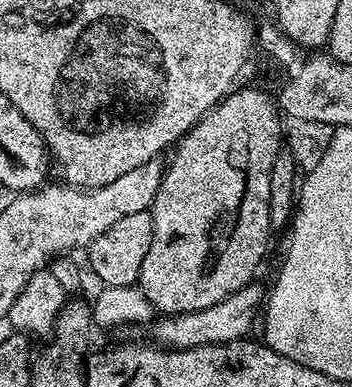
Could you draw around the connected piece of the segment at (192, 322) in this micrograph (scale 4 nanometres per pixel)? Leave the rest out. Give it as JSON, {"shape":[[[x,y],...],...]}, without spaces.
{"shape":[[[260,281],[247,283],[230,297],[210,305],[205,311],[187,311],[181,315],[170,315],[155,320],[156,339],[159,346],[170,351],[185,351],[191,347],[212,347],[215,343],[234,343],[249,334],[252,322],[261,314],[266,303],[266,287]]]}

